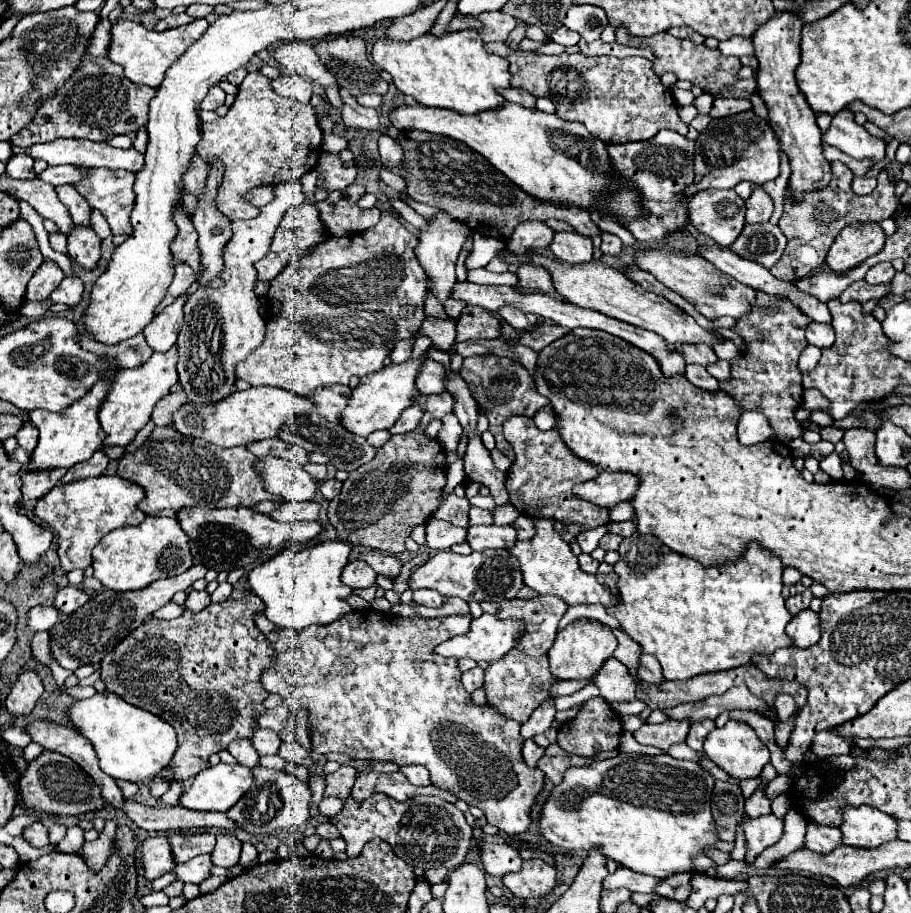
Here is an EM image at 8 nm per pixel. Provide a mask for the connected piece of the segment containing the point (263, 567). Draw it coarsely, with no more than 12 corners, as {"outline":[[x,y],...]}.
{"outline":[[351,546],[283,548],[247,574],[275,626],[303,630],[353,610]]}

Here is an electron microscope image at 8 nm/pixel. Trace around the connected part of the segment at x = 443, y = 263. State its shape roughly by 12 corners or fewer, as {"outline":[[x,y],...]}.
{"outline":[[441,210],[419,230],[419,264],[429,290],[449,298],[469,226]]}

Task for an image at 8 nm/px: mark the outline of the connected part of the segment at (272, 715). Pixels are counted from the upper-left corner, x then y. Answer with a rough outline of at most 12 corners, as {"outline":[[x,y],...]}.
{"outline":[[281,704],[259,716],[259,726],[287,736],[291,712]]}

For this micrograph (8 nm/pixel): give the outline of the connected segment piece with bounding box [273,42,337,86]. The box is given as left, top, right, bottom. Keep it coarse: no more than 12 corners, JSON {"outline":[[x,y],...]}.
{"outline":[[281,42],[273,60],[321,86],[337,80],[311,42]]}

